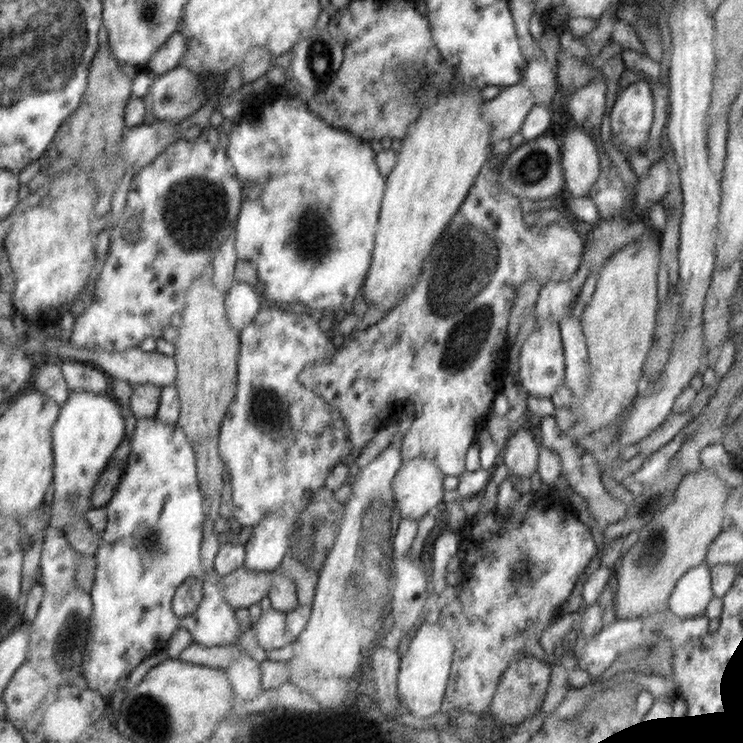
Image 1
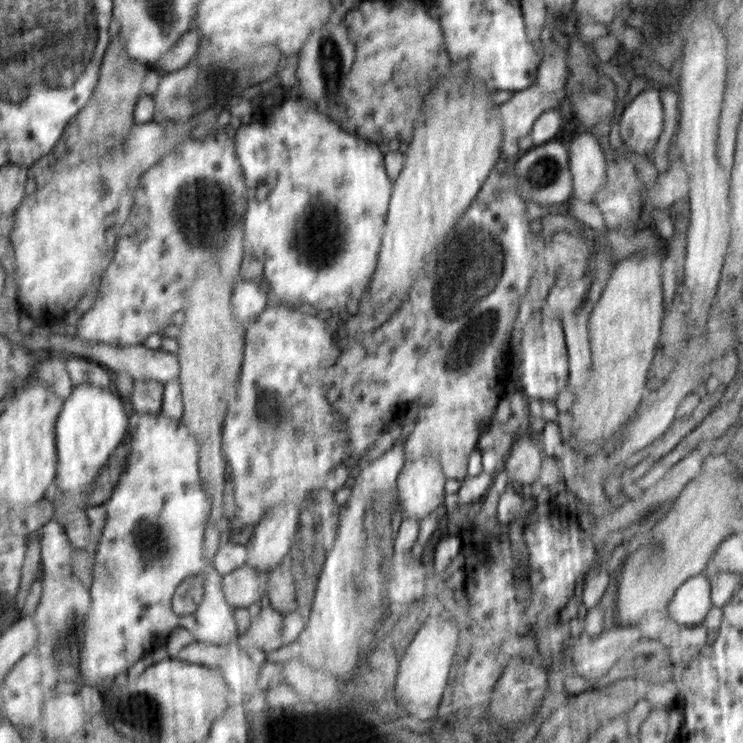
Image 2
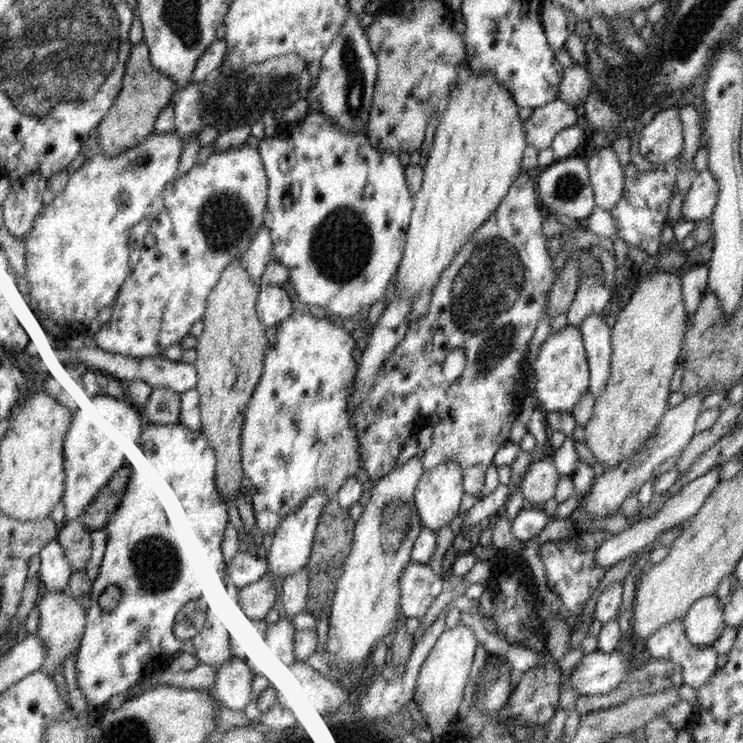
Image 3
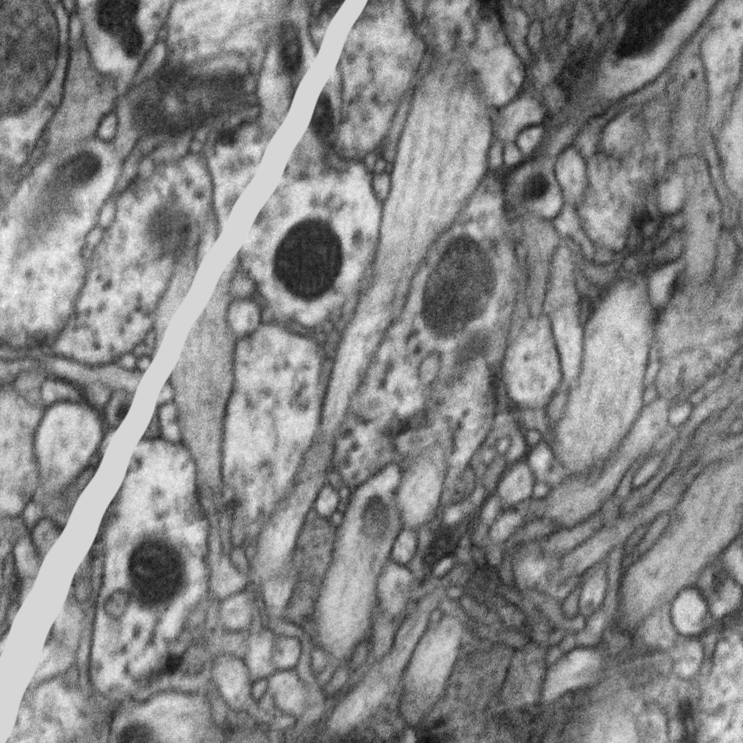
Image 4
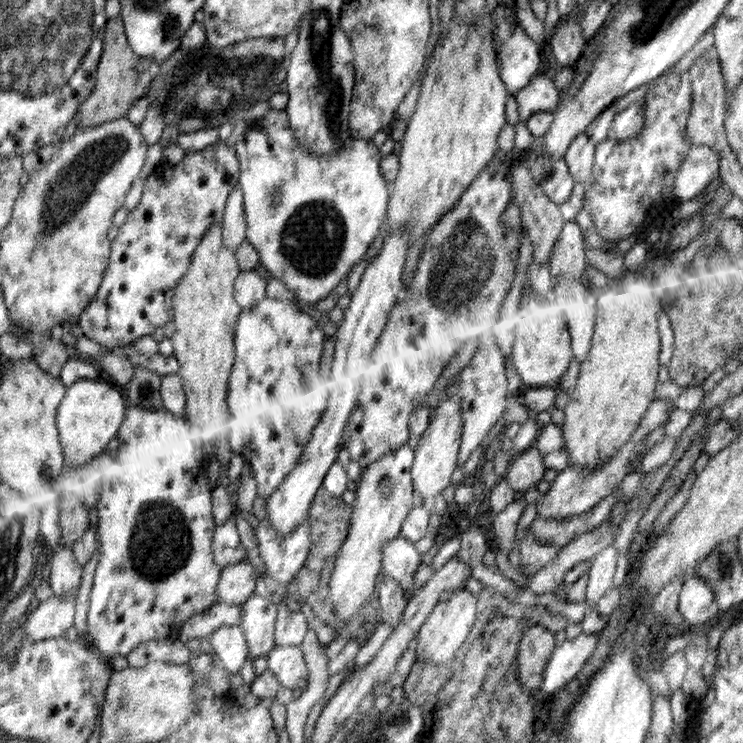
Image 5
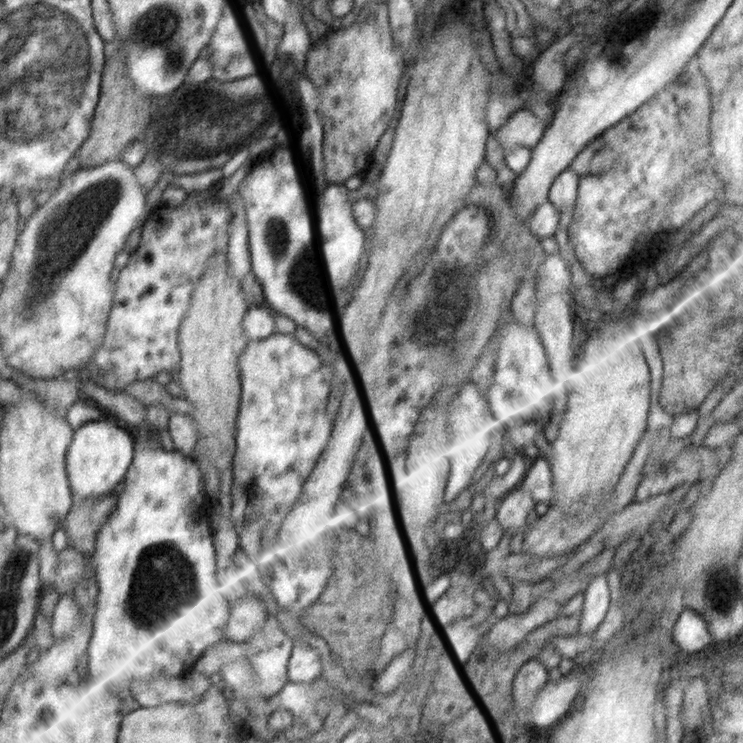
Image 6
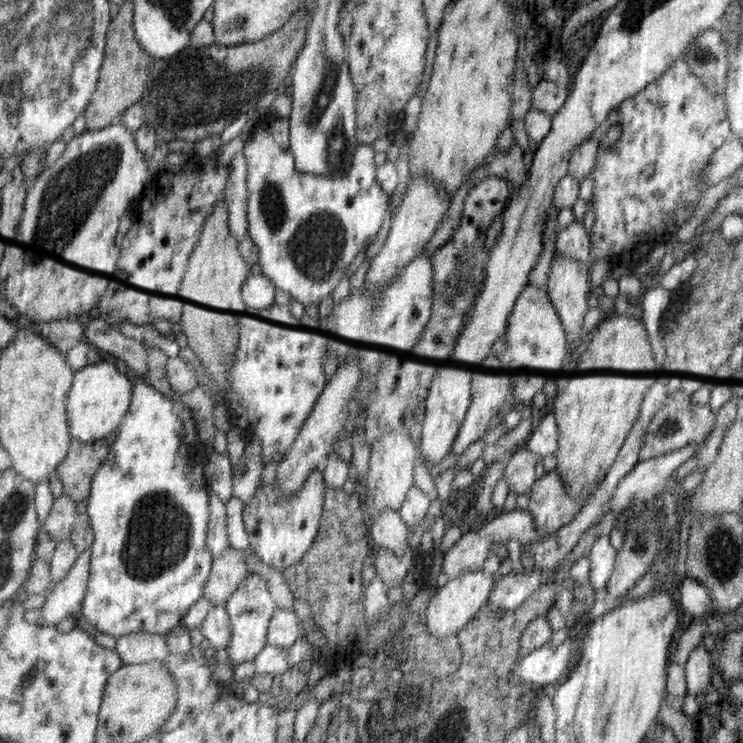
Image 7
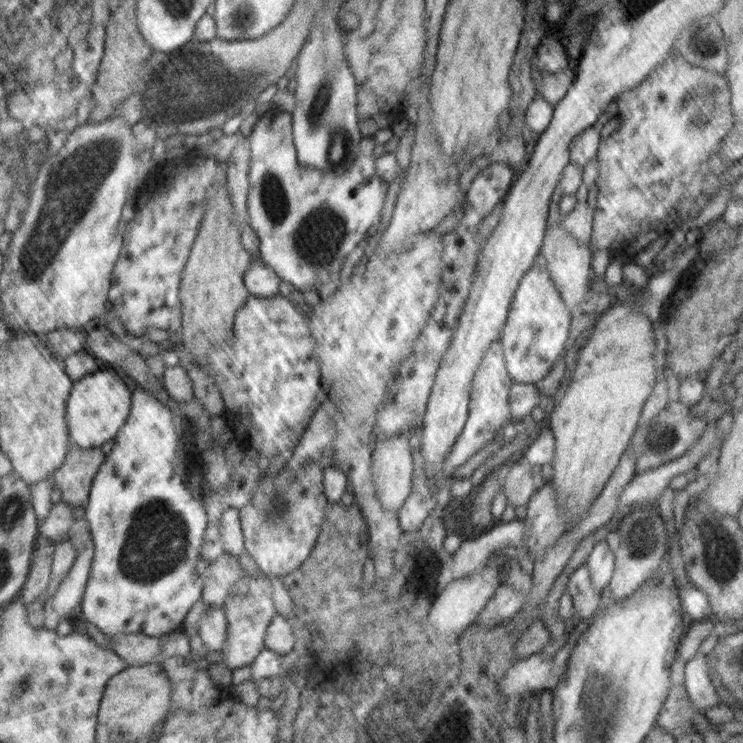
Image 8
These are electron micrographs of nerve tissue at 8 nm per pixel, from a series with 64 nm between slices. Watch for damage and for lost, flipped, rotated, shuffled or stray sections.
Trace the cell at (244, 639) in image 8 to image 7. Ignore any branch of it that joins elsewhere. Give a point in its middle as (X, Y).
(251, 608)

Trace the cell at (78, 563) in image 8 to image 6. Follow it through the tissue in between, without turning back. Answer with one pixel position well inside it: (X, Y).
(65, 655)

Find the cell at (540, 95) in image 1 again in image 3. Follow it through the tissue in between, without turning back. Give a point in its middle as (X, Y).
(577, 84)

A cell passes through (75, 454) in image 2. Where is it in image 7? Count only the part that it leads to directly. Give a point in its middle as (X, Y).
(101, 400)

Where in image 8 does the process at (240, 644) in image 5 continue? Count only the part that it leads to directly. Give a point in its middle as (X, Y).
(212, 626)

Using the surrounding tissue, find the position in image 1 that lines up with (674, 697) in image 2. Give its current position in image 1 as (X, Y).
(677, 689)

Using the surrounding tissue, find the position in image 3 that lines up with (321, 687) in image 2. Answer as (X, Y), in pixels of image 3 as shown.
(336, 701)

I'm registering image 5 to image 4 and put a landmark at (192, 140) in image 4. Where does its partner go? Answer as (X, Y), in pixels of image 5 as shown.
(222, 125)

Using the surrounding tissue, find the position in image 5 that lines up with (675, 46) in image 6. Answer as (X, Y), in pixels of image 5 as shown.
(691, 15)

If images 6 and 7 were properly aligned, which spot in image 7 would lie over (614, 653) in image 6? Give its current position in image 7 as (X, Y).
(618, 616)

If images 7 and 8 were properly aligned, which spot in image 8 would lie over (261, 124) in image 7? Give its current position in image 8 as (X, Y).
(262, 119)

